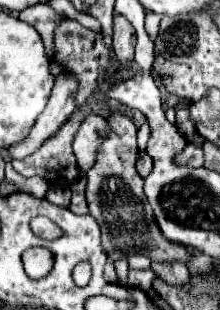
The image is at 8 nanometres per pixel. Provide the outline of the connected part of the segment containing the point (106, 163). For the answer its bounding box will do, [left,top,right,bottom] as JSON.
[86,113,194,263]

